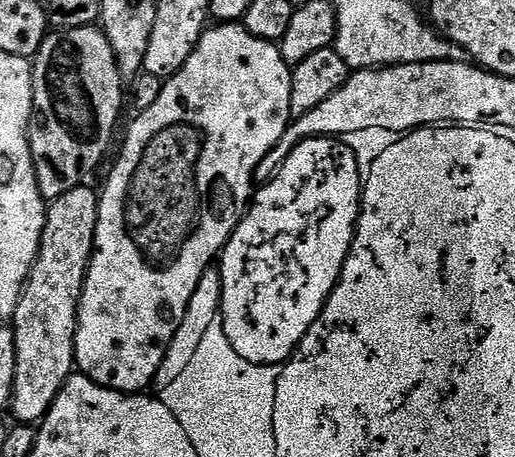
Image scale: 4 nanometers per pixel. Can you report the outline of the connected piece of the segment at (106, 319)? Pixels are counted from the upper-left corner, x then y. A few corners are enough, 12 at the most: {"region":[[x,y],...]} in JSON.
{"region":[[208,27],[101,188],[78,371],[146,384],[292,123]]}

